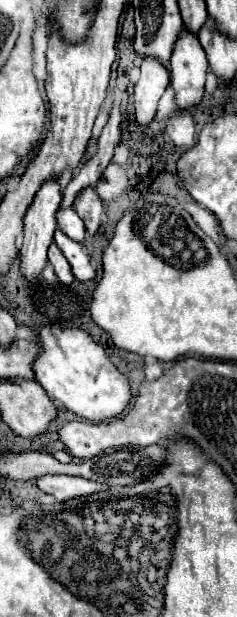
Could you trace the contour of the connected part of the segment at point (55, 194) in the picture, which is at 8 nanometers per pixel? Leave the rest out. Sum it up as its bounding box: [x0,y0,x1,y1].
[20,181,62,281]

